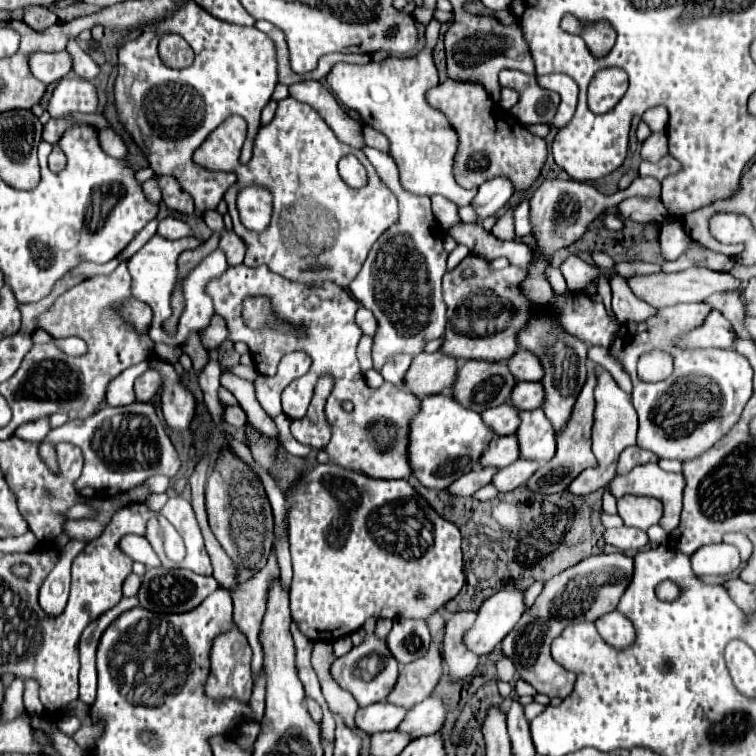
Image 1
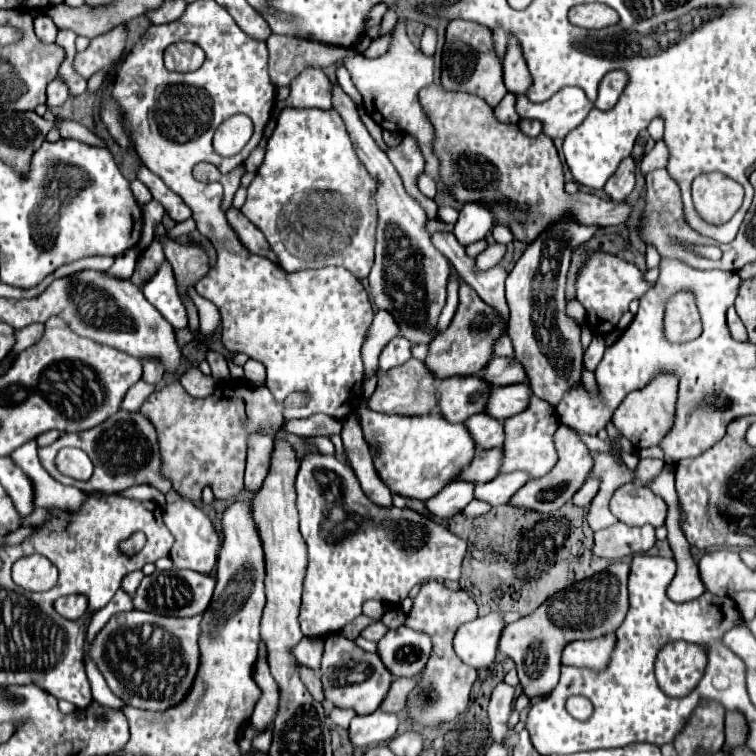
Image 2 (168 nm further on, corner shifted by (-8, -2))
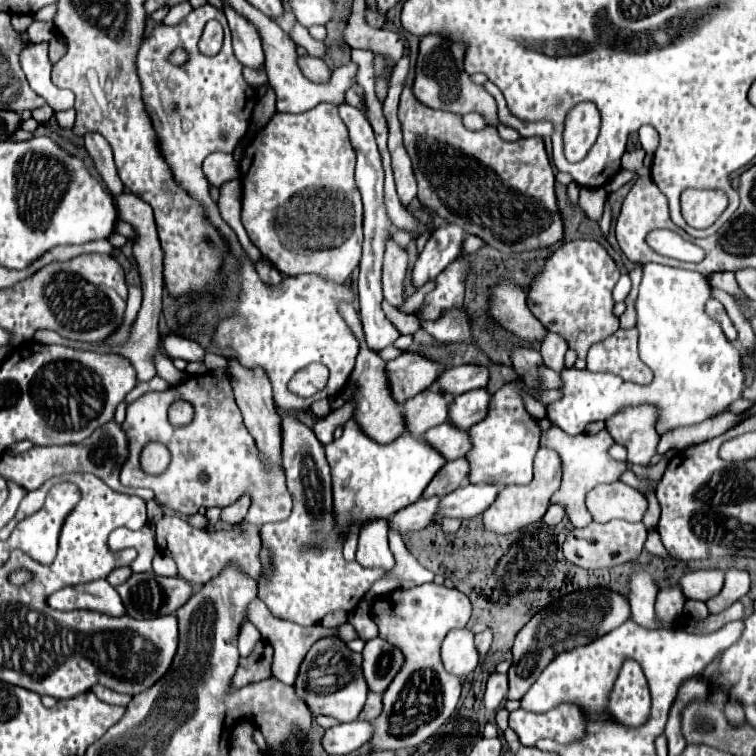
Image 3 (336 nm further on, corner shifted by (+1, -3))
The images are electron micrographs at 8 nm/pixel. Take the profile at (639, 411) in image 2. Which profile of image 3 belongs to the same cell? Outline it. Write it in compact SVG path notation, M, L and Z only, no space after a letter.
M655 405L625 407L605 421L605 429L613 435L615 443L627 447L627 461L647 465L655 455L659 435L655 431L659 409Z

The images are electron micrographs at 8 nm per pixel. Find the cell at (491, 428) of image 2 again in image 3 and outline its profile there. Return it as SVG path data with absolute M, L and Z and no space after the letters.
M451 421L429 429L423 437L429 439L429 443L433 443L433 447L437 447L437 451L441 451L449 461L465 457L467 451L471 451L473 447L469 431L455 427Z

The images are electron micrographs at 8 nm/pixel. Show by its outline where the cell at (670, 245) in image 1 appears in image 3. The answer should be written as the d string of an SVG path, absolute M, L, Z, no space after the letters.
M659 263L643 265L643 279L639 285L639 297L635 301L635 311L637 311L637 331L639 331L639 357L647 367L651 367L653 381L649 385L637 385L637 383L621 381L621 377L613 373L593 373L575 367L565 369L561 371L561 389L559 389L563 397L547 407L547 419L557 427L561 427L565 433L579 435L589 423L605 421L621 407L653 403L659 405L661 411L657 433L665 435L677 427L695 425L727 411L733 401L741 399L745 387L745 375L741 367L739 349L727 341L719 323L705 311L709 299L711 299L709 277L697 271L673 269Z

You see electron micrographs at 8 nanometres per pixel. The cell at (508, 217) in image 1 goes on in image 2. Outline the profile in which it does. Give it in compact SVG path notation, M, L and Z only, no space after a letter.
M492 242L484 252L480 252L480 254L474 258L474 262L476 262L476 270L484 272L484 270L496 266L496 264L502 260L504 252L506 252L506 246L504 246L504 244L496 244L496 242Z

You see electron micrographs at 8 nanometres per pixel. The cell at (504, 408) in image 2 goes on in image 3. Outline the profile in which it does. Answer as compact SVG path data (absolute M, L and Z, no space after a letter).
M473 389L473 391L461 393L459 397L453 399L449 419L455 427L461 427L467 431L475 423L487 417L489 403L491 403L491 393L487 389Z

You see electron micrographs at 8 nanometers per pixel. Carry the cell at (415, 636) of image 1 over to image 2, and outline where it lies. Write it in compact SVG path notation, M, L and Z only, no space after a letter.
M400 626L388 630L378 642L378 656L394 678L410 678L424 670L430 658L432 642L428 634Z

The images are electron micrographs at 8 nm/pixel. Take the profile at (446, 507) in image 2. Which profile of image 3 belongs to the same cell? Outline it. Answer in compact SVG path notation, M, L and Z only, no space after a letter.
M421 497L417 503L401 509L399 513L395 513L391 519L389 519L389 527L397 529L399 533L405 533L405 531L419 531L419 529L425 529L429 527L433 521L435 521L435 513L439 509L439 501L441 497Z

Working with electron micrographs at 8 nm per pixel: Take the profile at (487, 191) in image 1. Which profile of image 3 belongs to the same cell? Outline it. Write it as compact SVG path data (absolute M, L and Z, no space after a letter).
M447 223L435 229L413 267L413 285L421 287L429 279L437 277L453 259L461 255L463 241L465 231L459 225Z

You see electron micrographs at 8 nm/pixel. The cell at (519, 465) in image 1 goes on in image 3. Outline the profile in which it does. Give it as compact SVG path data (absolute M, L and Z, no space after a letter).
M465 483L441 499L441 515L437 515L437 521L443 517L471 519L481 515L487 507L491 507L499 491L501 487L491 483Z

